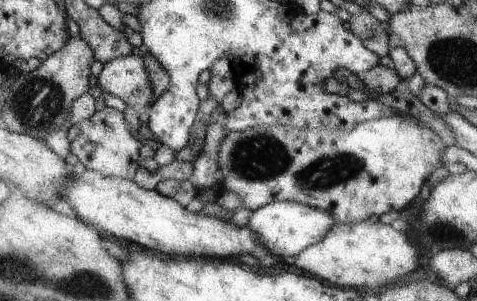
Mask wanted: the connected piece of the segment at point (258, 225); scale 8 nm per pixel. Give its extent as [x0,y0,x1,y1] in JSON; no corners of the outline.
[248,201,338,262]

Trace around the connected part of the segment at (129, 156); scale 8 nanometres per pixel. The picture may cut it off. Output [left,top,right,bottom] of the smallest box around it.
[68,106,142,181]

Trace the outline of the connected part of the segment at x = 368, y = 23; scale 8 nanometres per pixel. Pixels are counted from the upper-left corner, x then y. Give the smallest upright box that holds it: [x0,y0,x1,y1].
[351,10,389,58]

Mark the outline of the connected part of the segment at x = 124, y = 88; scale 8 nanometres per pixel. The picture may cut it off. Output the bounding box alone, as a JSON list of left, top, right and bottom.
[94,55,158,112]

